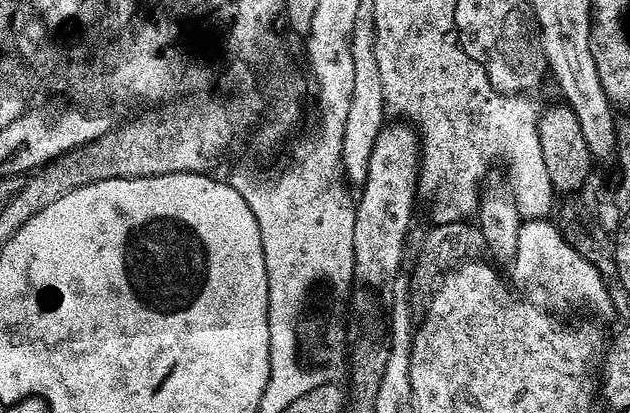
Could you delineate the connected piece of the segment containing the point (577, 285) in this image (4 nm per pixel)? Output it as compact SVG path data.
M547 218L525 220L518 230L517 245L512 251L512 281L511 284L520 291L524 288L535 291L535 300L553 312L564 311L569 306L576 307L584 305L598 313L609 312L611 303L606 289L605 279L590 260L581 255L565 238L563 232L559 231Z

